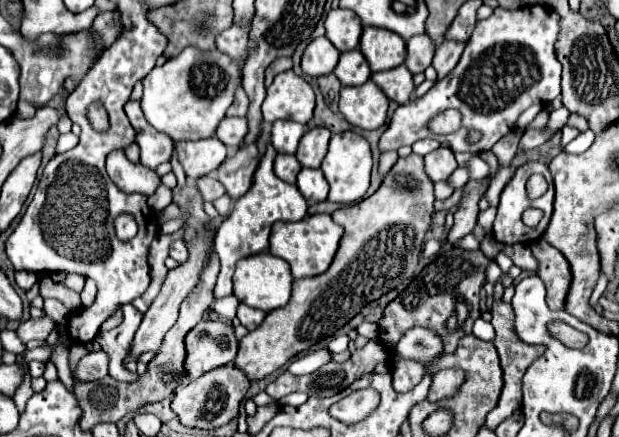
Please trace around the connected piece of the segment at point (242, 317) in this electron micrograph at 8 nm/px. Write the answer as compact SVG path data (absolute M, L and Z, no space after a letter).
M239 305L239 311L237 311L237 317L241 321L241 325L245 325L249 331L257 329L261 325L261 321L265 319L265 311L261 309L253 309L253 307L247 307L247 305Z

